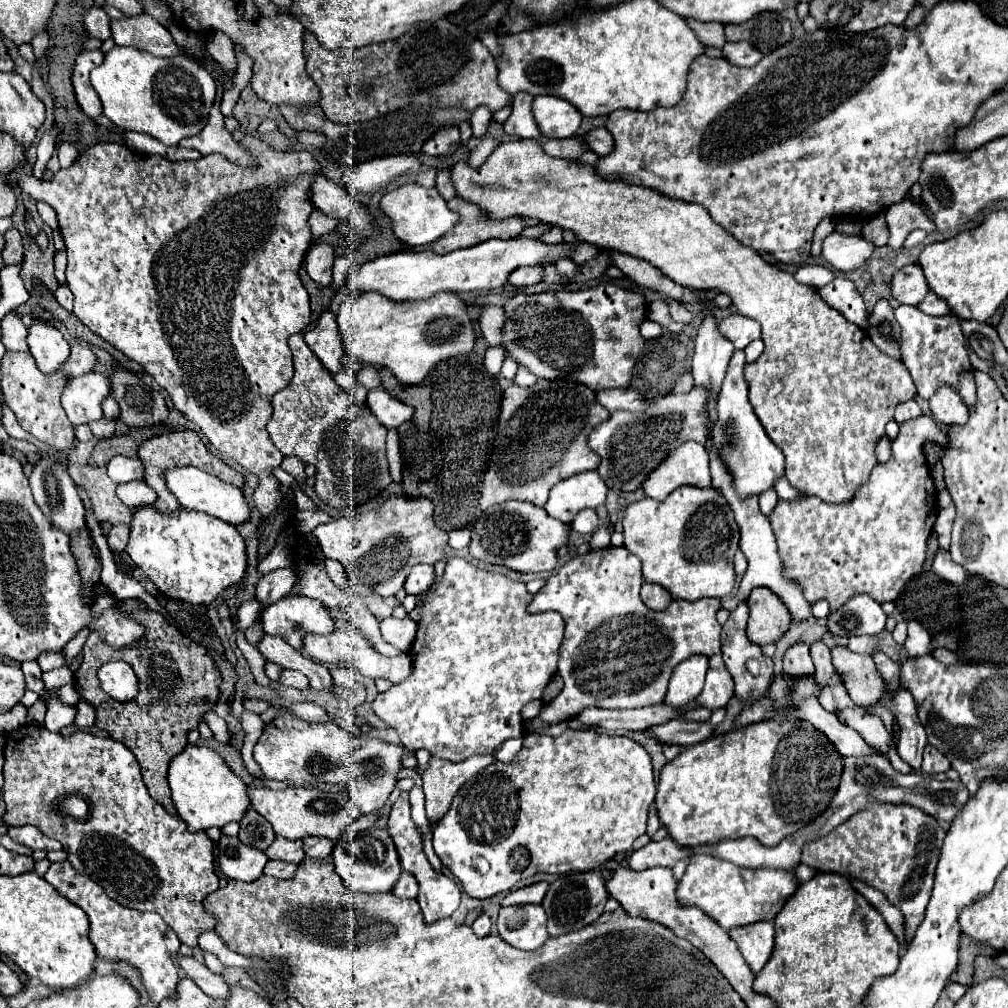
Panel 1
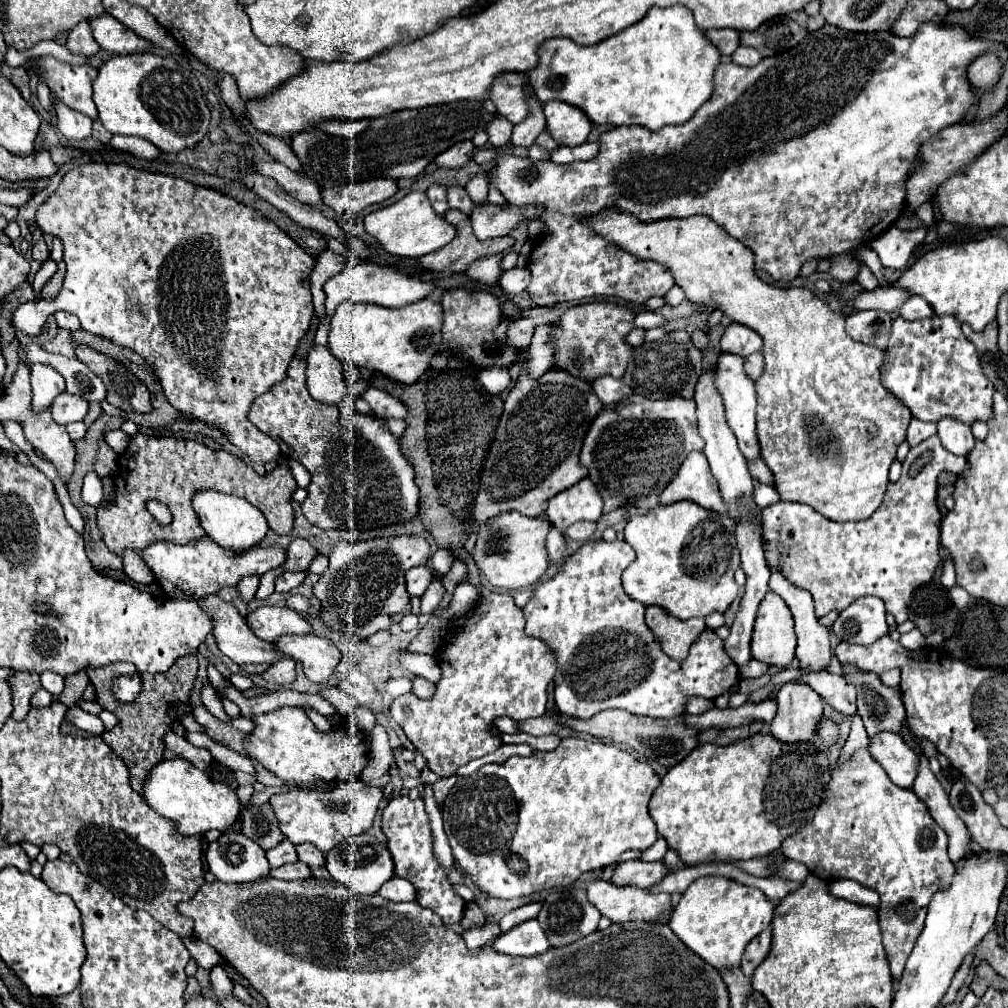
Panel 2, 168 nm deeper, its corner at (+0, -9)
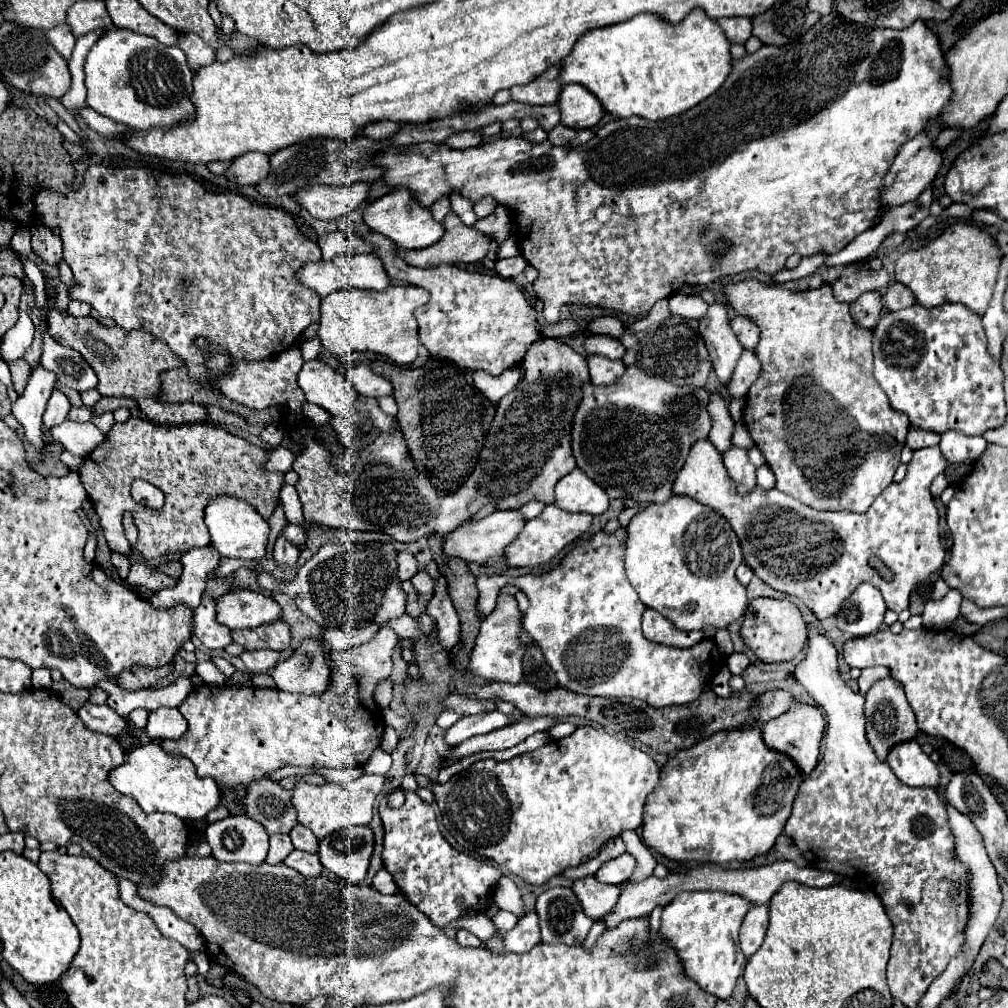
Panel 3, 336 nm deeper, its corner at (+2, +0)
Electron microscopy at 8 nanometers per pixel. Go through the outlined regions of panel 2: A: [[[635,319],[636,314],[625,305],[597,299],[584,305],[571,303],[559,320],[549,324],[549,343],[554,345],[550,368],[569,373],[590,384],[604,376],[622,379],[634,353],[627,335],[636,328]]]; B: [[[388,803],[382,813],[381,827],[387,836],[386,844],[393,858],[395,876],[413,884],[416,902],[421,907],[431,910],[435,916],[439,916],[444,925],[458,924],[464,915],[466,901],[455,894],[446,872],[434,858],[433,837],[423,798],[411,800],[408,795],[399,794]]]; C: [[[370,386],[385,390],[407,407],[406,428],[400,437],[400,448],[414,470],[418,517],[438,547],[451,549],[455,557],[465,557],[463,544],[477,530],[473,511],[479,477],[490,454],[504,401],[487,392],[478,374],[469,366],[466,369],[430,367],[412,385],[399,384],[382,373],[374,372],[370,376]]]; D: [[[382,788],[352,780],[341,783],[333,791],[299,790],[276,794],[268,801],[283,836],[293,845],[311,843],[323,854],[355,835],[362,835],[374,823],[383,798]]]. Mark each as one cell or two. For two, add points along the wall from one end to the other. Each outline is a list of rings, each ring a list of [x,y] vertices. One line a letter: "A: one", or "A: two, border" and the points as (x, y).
A: one
B: one
C: one
D: one

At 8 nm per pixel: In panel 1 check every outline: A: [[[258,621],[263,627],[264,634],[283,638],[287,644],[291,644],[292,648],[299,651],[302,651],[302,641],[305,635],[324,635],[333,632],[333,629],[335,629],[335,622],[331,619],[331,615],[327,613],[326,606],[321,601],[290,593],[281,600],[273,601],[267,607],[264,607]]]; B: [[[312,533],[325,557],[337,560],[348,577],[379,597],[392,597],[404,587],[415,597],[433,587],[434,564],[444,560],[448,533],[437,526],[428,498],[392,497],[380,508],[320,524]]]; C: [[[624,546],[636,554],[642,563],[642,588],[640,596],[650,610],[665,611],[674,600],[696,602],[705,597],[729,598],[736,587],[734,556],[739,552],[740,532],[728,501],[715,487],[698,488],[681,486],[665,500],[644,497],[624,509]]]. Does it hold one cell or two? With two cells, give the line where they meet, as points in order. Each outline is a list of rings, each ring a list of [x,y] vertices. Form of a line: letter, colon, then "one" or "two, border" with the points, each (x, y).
A: one
B: two, border (433, 564), (418, 563), (404, 579), (404, 586)
C: two, border (643, 582), (657, 583), (672, 598)

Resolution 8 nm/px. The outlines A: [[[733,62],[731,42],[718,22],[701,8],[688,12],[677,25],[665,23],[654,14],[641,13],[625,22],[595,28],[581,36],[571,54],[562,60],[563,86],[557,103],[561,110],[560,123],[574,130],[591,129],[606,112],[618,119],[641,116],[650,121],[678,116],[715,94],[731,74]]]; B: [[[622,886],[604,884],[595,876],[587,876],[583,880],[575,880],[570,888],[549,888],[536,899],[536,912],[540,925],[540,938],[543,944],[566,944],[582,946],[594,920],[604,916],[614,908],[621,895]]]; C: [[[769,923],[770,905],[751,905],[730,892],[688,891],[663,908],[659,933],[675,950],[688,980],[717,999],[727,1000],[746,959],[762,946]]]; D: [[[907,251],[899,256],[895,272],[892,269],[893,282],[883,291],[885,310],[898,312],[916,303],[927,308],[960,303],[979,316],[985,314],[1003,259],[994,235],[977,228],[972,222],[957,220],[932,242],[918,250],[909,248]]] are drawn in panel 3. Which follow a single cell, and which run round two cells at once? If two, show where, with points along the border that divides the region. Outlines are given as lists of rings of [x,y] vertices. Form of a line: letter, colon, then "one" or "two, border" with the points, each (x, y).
A: two, border (563, 86), (566, 83), (580, 83), (598, 99), (606, 111)
B: two, border (570, 888), (580, 904), (580, 908), (593, 921)
C: two, border (752, 906), (745, 912), (739, 928), (739, 947), (746, 958)
D: two, border (893, 280), (895, 279), (902, 283), (910, 291), (916, 302)

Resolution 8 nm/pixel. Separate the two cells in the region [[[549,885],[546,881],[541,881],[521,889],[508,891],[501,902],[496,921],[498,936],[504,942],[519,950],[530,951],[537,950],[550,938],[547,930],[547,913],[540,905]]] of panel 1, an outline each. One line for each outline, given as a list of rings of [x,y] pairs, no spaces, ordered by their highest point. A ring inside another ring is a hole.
[[[546,881],[537,882],[514,891],[508,891],[502,900],[501,907],[509,907],[524,904],[542,904],[543,897],[549,888]]]
[[[539,904],[500,907],[496,925],[498,936],[519,950],[537,950],[550,938],[547,913]]]

